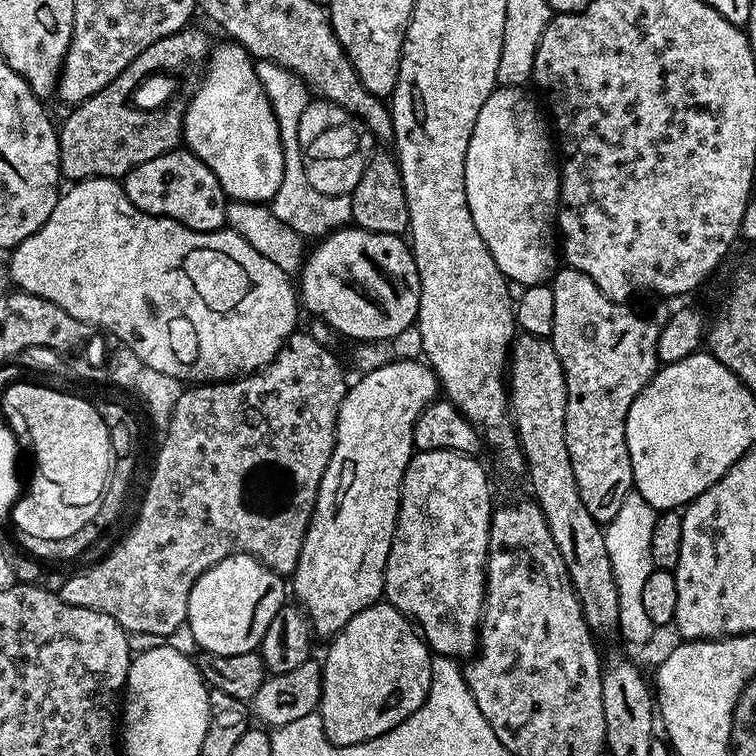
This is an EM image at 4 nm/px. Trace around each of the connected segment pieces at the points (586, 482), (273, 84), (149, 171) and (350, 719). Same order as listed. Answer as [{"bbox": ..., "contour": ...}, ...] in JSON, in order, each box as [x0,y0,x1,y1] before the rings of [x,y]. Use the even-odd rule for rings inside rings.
[{"bbox":[550,266,661,526],"contour":[[[567,266],[561,267],[556,275],[552,277],[550,286],[554,290],[554,330],[550,339],[554,350],[558,354],[558,362],[562,362],[562,370],[566,378],[566,390],[568,391],[566,426],[564,427],[566,450],[570,450],[570,466],[574,466],[574,478],[578,482],[578,494],[582,498],[582,503],[586,505],[586,510],[590,510],[590,518],[594,518],[597,524],[601,526],[607,526],[614,518],[614,514],[618,514],[626,494],[633,491],[634,488],[630,450],[626,446],[626,418],[634,398],[648,385],[652,380],[652,376],[656,373],[658,367],[656,351],[658,350],[658,334],[660,333],[661,325],[659,323],[655,324],[652,320],[647,320],[644,316],[639,316],[634,309],[628,308],[632,306],[627,303],[616,304],[610,298],[606,298],[606,294],[602,294],[602,290],[598,290],[598,286],[594,286],[594,282],[590,278],[586,278],[586,274],[582,274],[582,270],[574,270]]]},{"bbox":[256,60,353,238],"contour":[[[256,60],[256,73],[258,82],[266,90],[266,98],[278,118],[278,130],[284,147],[284,173],[282,174],[282,186],[278,186],[278,194],[270,201],[273,214],[278,217],[278,222],[286,222],[290,230],[298,235],[311,238],[323,238],[329,232],[335,232],[338,228],[347,228],[353,223],[352,197],[335,196],[334,194],[322,194],[310,186],[304,169],[304,159],[298,146],[298,122],[302,122],[302,110],[310,103],[310,89],[301,76],[295,76],[290,70],[278,66],[269,60]]]},{"bbox":[122,150,229,232],"contour":[[[177,150],[150,158],[150,162],[134,166],[134,170],[123,177],[122,183],[126,198],[146,214],[165,216],[199,232],[219,232],[225,227],[229,201],[210,166],[206,166],[206,162],[199,160],[193,152]]]},{"bbox":[318,602,433,748],"contour":[[[377,602],[371,604],[366,610],[362,610],[358,614],[354,614],[354,618],[350,618],[350,622],[346,622],[346,626],[342,626],[342,630],[336,636],[331,637],[328,653],[322,659],[322,694],[320,695],[320,707],[318,709],[322,718],[322,726],[326,738],[331,744],[336,744],[340,748],[342,746],[354,746],[362,742],[370,742],[374,738],[378,738],[382,734],[386,734],[390,730],[394,730],[394,726],[398,726],[402,722],[406,722],[406,718],[410,718],[410,714],[414,714],[414,710],[418,710],[426,702],[428,691],[430,691],[430,678],[432,677],[432,658],[433,653],[427,644],[424,643],[424,637],[414,627],[408,617],[403,616],[392,604],[387,602]]]}]

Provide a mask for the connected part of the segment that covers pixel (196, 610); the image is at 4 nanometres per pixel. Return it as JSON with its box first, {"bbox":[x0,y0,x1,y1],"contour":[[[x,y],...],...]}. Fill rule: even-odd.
{"bbox":[187,552,286,654],"contour":[[[236,552],[232,556],[222,558],[210,570],[206,570],[194,582],[190,590],[187,624],[196,639],[197,649],[214,654],[246,654],[259,649],[262,638],[266,634],[266,626],[274,622],[274,614],[286,603],[286,580],[274,570],[267,568],[263,562],[244,552]]]}

